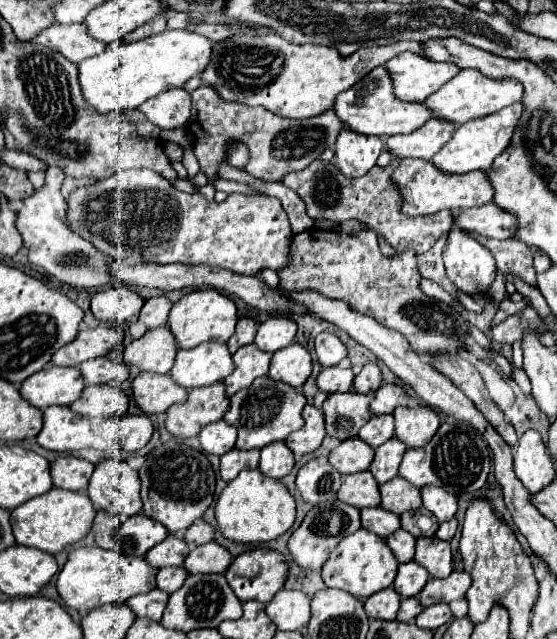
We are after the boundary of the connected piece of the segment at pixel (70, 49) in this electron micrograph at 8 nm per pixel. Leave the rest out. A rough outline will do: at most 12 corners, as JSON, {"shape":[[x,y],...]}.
{"shape":[[54,23],[34,43],[56,49],[72,63],[104,53],[84,23]]}

